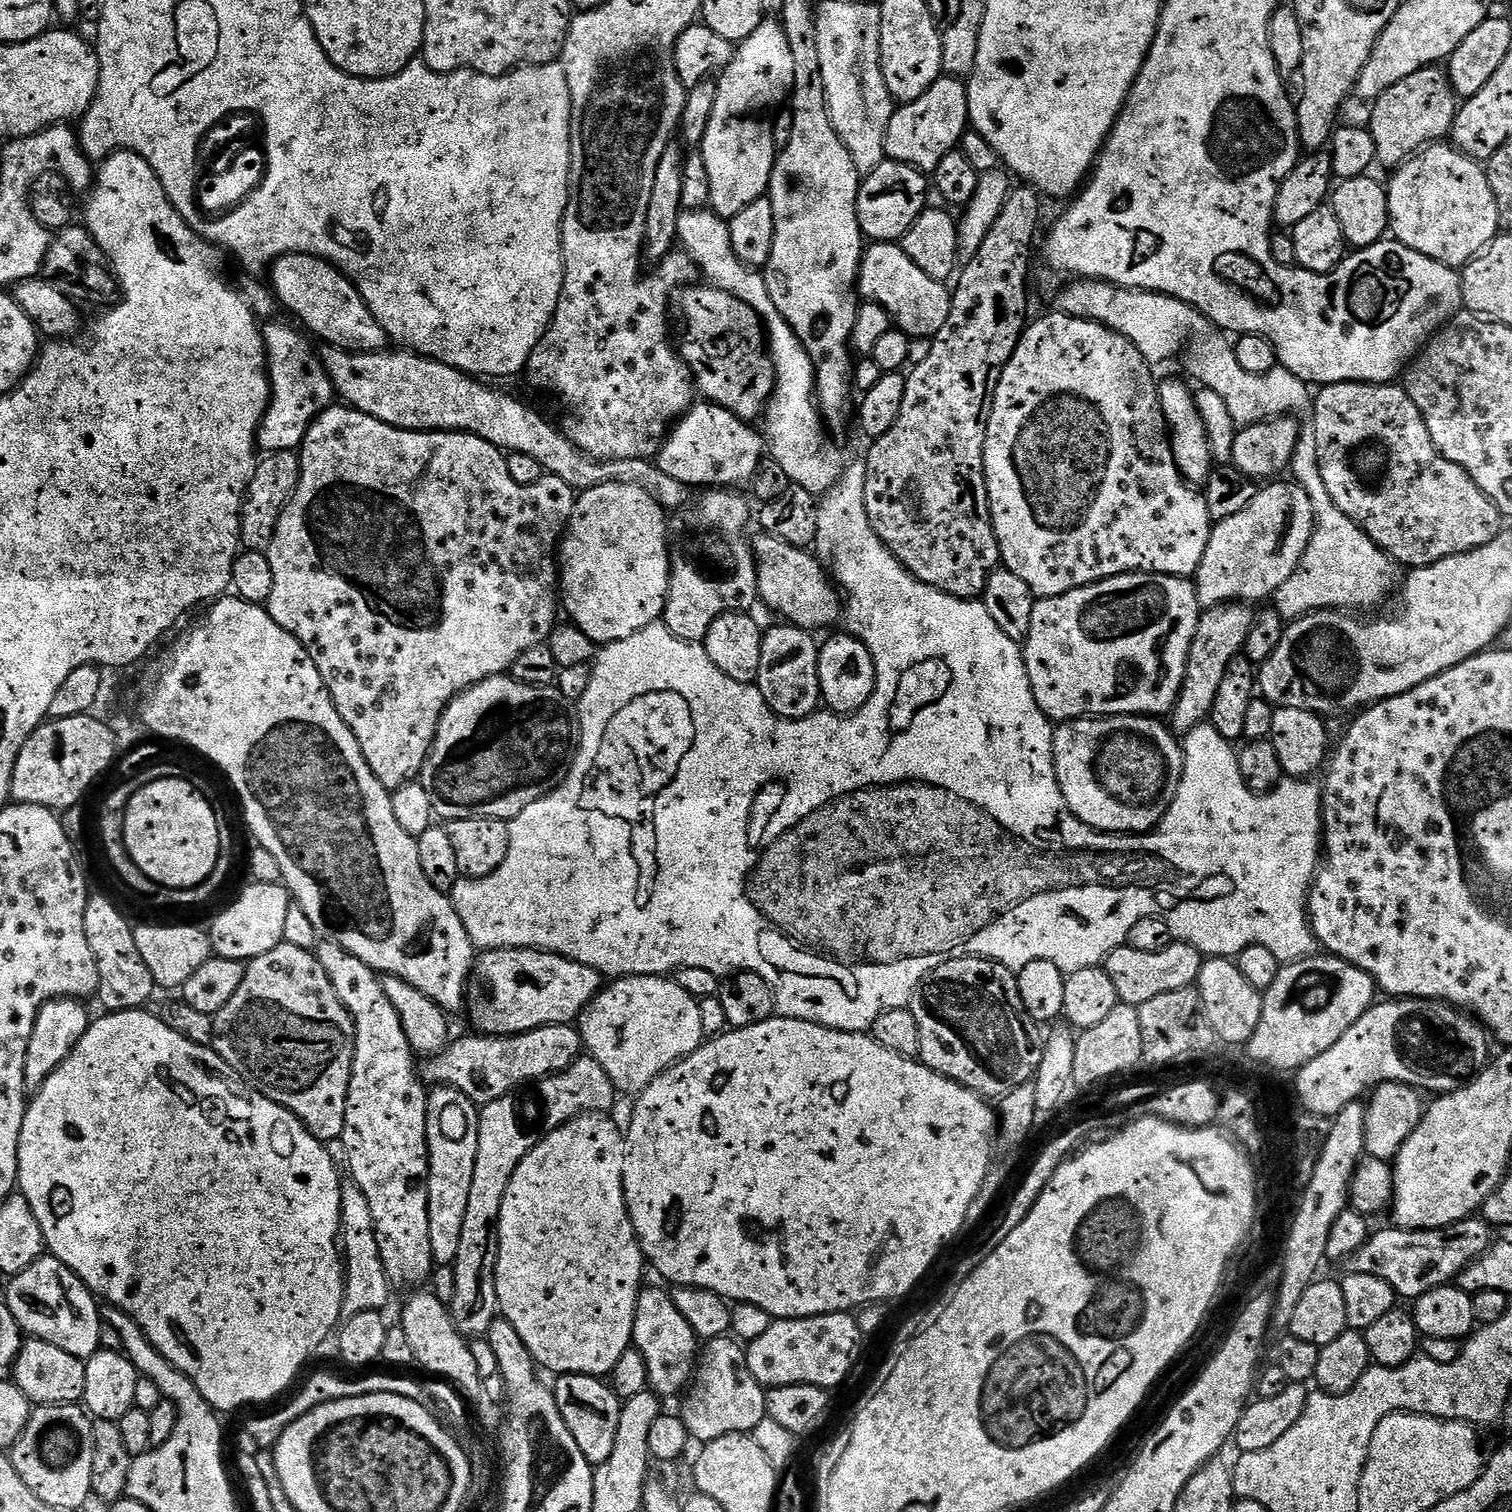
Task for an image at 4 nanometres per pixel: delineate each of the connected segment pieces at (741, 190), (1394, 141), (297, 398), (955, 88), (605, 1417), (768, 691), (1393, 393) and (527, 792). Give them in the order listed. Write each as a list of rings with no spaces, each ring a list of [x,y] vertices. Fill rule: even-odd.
[[[765,18],[750,34],[750,38],[741,40],[736,45],[734,58],[719,73],[716,80],[718,98],[714,98],[714,114],[710,114],[710,126],[706,126],[706,134],[702,151],[704,151],[704,172],[708,175],[708,200],[712,211],[725,218],[731,218],[750,206],[768,191],[768,183],[776,165],[778,149],[772,137],[770,117],[780,104],[789,99],[794,82],[794,54],[790,54],[790,42],[786,42],[784,26],[776,18]]]
[[[1443,67],[1423,68],[1402,82],[1394,82],[1371,105],[1372,124],[1370,131],[1376,147],[1377,165],[1395,170],[1417,152],[1443,141],[1452,131],[1458,111],[1458,97]]]
[[[276,318],[262,328],[264,349],[268,352],[268,380],[272,383],[268,409],[256,432],[259,451],[264,454],[299,449],[316,417],[334,404],[334,389],[324,363],[320,361],[317,345],[295,323],[292,324],[283,324]]]
[[[944,74],[934,82],[934,86],[930,86],[930,90],[926,90],[926,94],[922,94],[922,98],[909,104],[899,105],[893,111],[890,126],[886,126],[884,155],[894,162],[902,162],[910,165],[911,168],[916,168],[919,172],[930,174],[936,169],[938,162],[946,158],[946,154],[957,151],[960,139],[969,128],[968,85],[963,79]]]
[[[565,1372],[555,1377],[554,1391],[558,1410],[562,1410],[562,1418],[566,1426],[570,1426],[570,1434],[574,1434],[574,1442],[578,1442],[578,1450],[586,1454],[592,1465],[606,1462],[614,1450],[614,1438],[618,1434],[618,1418],[620,1417],[621,1399],[616,1395],[611,1383],[599,1376],[586,1374],[570,1374]]]
[[[776,622],[772,629],[767,629],[762,638],[762,659],[758,665],[758,678],[755,685],[760,689],[762,698],[766,698],[766,706],[774,714],[778,714],[784,720],[801,720],[807,716],[813,716],[821,707],[820,687],[818,686],[818,654],[820,644],[815,640],[813,633],[807,628],[797,628],[796,625],[787,622]]]
[[[1346,382],[1345,384],[1325,384],[1317,392],[1320,393],[1317,396],[1315,393],[1314,403],[1310,408],[1310,417],[1312,416],[1310,431],[1316,435],[1318,466],[1322,470],[1322,482],[1326,482],[1326,490],[1330,494],[1334,506],[1338,506],[1338,510],[1342,510],[1342,514],[1346,514],[1346,518],[1353,520],[1391,560],[1396,561],[1397,565],[1404,567],[1405,564],[1405,569],[1408,570],[1425,568],[1434,562],[1442,562],[1442,558],[1450,558],[1478,550],[1489,544],[1494,537],[1500,535],[1502,513],[1498,510],[1498,506],[1475,484],[1470,478],[1470,474],[1466,474],[1466,470],[1462,470],[1462,466],[1458,466],[1440,455],[1440,451],[1436,449],[1430,438],[1430,430],[1426,430],[1426,422],[1418,410],[1418,406],[1414,406],[1414,398],[1410,398],[1408,391],[1399,383],[1359,384],[1358,382]]]
[[[511,675],[491,676],[489,680],[478,682],[474,687],[460,692],[446,706],[442,718],[438,722],[436,737],[432,743],[430,754],[422,766],[418,783],[430,794],[430,802],[434,806],[436,816],[441,821],[461,820],[462,818],[494,818],[495,820],[513,820],[526,806],[538,802],[546,793],[553,792],[560,787],[560,783],[568,777],[568,769],[572,766],[572,757],[576,755],[578,747],[578,724],[574,719],[574,708],[568,699],[558,689],[526,686],[522,682],[512,679]]]

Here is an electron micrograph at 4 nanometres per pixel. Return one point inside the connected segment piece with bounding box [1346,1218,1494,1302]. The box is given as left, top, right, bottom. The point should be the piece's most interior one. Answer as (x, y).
(1414, 1262)

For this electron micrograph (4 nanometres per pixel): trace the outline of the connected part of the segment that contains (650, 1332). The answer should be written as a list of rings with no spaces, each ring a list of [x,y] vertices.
[[[648,1287],[641,1291],[634,1318],[632,1342],[646,1362],[649,1389],[657,1396],[679,1397],[691,1385],[698,1363],[698,1338],[694,1334],[694,1326],[690,1326],[690,1322],[682,1318],[678,1306],[674,1306],[671,1291],[663,1292],[660,1288]]]

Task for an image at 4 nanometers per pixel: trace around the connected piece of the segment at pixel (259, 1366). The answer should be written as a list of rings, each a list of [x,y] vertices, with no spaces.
[[[132,1008],[132,1009],[130,1009],[130,1010],[129,1010],[129,1011],[128,1011],[128,1012],[110,1012],[110,1013],[107,1013],[107,1014],[104,1014],[104,1015],[101,1015],[101,1017],[102,1017],[102,1018],[101,1018],[101,1020],[96,1020],[96,1019],[93,1019],[93,1020],[92,1020],[92,1021],[91,1021],[91,1023],[89,1023],[89,1026],[88,1026],[88,1029],[87,1029],[87,1030],[86,1030],[86,1034],[82,1034],[82,1042],[78,1042],[78,1046],[74,1046],[74,1050],[73,1050],[73,1051],[72,1051],[72,1053],[71,1053],[71,1054],[70,1054],[70,1058],[66,1058],[66,1062],[62,1062],[62,1066],[58,1066],[58,1070],[54,1070],[54,1074],[50,1074],[50,1078],[46,1078],[46,1082],[45,1082],[45,1083],[44,1083],[44,1084],[43,1084],[43,1085],[42,1085],[42,1086],[41,1086],[41,1087],[40,1087],[40,1091],[39,1091],[39,1092],[37,1092],[37,1093],[35,1093],[35,1095],[33,1095],[33,1096],[32,1096],[32,1097],[31,1097],[31,1099],[32,1099],[32,1104],[31,1104],[31,1100],[30,1100],[30,1103],[29,1103],[29,1104],[28,1104],[28,1105],[27,1105],[27,1107],[25,1107],[25,1109],[24,1109],[24,1121],[23,1121],[23,1122],[22,1122],[22,1130],[21,1130],[21,1131],[20,1131],[20,1145],[19,1145],[19,1146],[18,1146],[18,1192],[19,1192],[19,1195],[22,1195],[22,1196],[24,1196],[24,1197],[25,1197],[25,1198],[26,1198],[26,1202],[30,1202],[30,1210],[34,1210],[34,1218],[38,1218],[38,1226],[42,1226],[42,1234],[43,1234],[43,1235],[44,1235],[44,1243],[45,1243],[45,1245],[46,1245],[46,1248],[47,1248],[47,1251],[48,1251],[48,1252],[49,1252],[49,1253],[51,1253],[51,1255],[53,1255],[53,1256],[57,1256],[57,1257],[58,1257],[58,1259],[59,1259],[59,1260],[60,1260],[60,1261],[61,1261],[61,1262],[63,1262],[63,1263],[64,1263],[64,1264],[65,1264],[65,1265],[66,1265],[66,1266],[67,1266],[67,1268],[68,1268],[68,1269],[70,1269],[70,1270],[71,1270],[71,1271],[72,1271],[72,1273],[74,1273],[74,1274],[75,1274],[75,1276],[77,1276],[77,1277],[78,1277],[78,1279],[80,1279],[80,1280],[81,1280],[81,1281],[82,1281],[82,1282],[83,1282],[83,1283],[84,1283],[84,1285],[86,1285],[86,1287],[87,1287],[87,1288],[89,1288],[89,1290],[90,1290],[90,1291],[92,1291],[92,1292],[93,1292],[93,1294],[95,1294],[95,1295],[96,1295],[96,1296],[97,1296],[97,1297],[100,1297],[100,1298],[103,1298],[103,1296],[105,1296],[105,1298],[106,1298],[106,1299],[108,1299],[108,1301],[107,1301],[107,1303],[108,1303],[108,1304],[109,1304],[109,1305],[111,1305],[111,1307],[113,1307],[113,1308],[121,1308],[121,1309],[122,1309],[122,1310],[123,1310],[123,1312],[125,1312],[125,1313],[126,1313],[126,1314],[130,1314],[130,1318],[134,1318],[134,1322],[138,1322],[138,1326],[142,1326],[142,1330],[143,1330],[143,1331],[144,1331],[144,1333],[145,1333],[145,1334],[146,1334],[146,1338],[150,1338],[150,1342],[151,1342],[151,1343],[152,1343],[152,1344],[153,1344],[153,1345],[154,1345],[154,1346],[155,1346],[155,1348],[157,1348],[157,1349],[158,1349],[158,1351],[160,1351],[160,1352],[161,1352],[161,1353],[162,1353],[162,1354],[163,1354],[163,1356],[165,1356],[165,1357],[166,1357],[166,1358],[167,1358],[167,1359],[168,1359],[168,1360],[169,1360],[169,1362],[170,1362],[170,1363],[172,1363],[172,1364],[173,1364],[173,1365],[174,1365],[174,1366],[178,1366],[178,1370],[182,1370],[182,1374],[186,1374],[186,1375],[187,1375],[187,1376],[189,1376],[189,1378],[190,1378],[190,1379],[192,1379],[192,1380],[193,1380],[193,1382],[195,1382],[195,1384],[196,1384],[196,1385],[197,1385],[197,1386],[198,1386],[198,1390],[199,1390],[199,1391],[200,1391],[200,1393],[201,1393],[201,1394],[202,1394],[202,1398],[206,1398],[206,1402],[207,1402],[207,1403],[208,1403],[208,1405],[209,1405],[209,1406],[211,1406],[211,1407],[213,1407],[213,1408],[215,1408],[215,1409],[216,1409],[216,1411],[217,1411],[217,1413],[220,1413],[220,1414],[224,1414],[224,1412],[232,1412],[232,1411],[234,1411],[234,1410],[235,1410],[235,1408],[240,1408],[240,1407],[242,1407],[242,1406],[243,1406],[243,1404],[264,1404],[264,1403],[266,1403],[266,1402],[267,1402],[267,1400],[272,1400],[272,1399],[274,1399],[274,1398],[275,1398],[275,1396],[280,1396],[280,1395],[282,1395],[282,1394],[283,1394],[283,1392],[284,1392],[284,1391],[286,1391],[286,1390],[287,1390],[287,1388],[288,1388],[288,1387],[290,1387],[290,1386],[291,1386],[291,1384],[292,1384],[292,1379],[294,1379],[294,1378],[295,1378],[295,1376],[296,1376],[296,1375],[298,1375],[298,1374],[299,1374],[299,1372],[300,1372],[300,1367],[302,1367],[302,1366],[303,1366],[303,1364],[304,1364],[304,1363],[306,1363],[306,1362],[307,1362],[307,1360],[308,1360],[308,1359],[310,1359],[310,1358],[311,1358],[311,1356],[312,1356],[312,1355],[314,1355],[314,1354],[315,1354],[315,1352],[316,1352],[316,1351],[318,1351],[318,1350],[319,1350],[319,1348],[320,1348],[320,1343],[322,1343],[322,1342],[323,1342],[323,1340],[324,1340],[324,1339],[326,1339],[326,1338],[327,1338],[327,1336],[328,1336],[328,1335],[330,1335],[330,1334],[331,1334],[331,1332],[332,1332],[332,1335],[333,1335],[333,1332],[334,1332],[334,1329],[335,1329],[335,1328],[336,1328],[336,1327],[337,1327],[337,1325],[339,1325],[339,1324],[340,1324],[340,1323],[341,1323],[341,1320],[342,1320],[342,1317],[341,1317],[341,1314],[340,1314],[340,1311],[341,1311],[341,1310],[342,1310],[342,1306],[343,1306],[343,1305],[344,1305],[344,1262],[343,1262],[343,1259],[342,1259],[342,1248],[341,1248],[341,1245],[340,1245],[340,1244],[339,1244],[339,1243],[338,1243],[338,1241],[339,1241],[339,1240],[340,1240],[340,1239],[341,1239],[341,1234],[340,1234],[340,1225],[341,1225],[341,1223],[342,1223],[342,1217],[343,1217],[343,1215],[344,1215],[344,1190],[343,1190],[343,1187],[342,1187],[342,1179],[341,1179],[341,1180],[340,1180],[340,1172],[339,1172],[339,1170],[338,1170],[338,1169],[336,1169],[336,1164],[335,1164],[335,1162],[334,1162],[334,1161],[332,1161],[332,1156],[331,1156],[331,1154],[330,1154],[330,1153],[328,1153],[328,1152],[327,1152],[327,1150],[326,1150],[326,1149],[324,1149],[324,1148],[327,1148],[327,1147],[326,1147],[326,1144],[325,1144],[325,1141],[323,1141],[323,1140],[319,1140],[319,1139],[318,1139],[318,1138],[314,1138],[314,1134],[310,1134],[310,1130],[309,1130],[309,1129],[308,1129],[308,1127],[306,1127],[306,1126],[305,1126],[305,1124],[304,1124],[304,1122],[303,1122],[303,1121],[302,1121],[302,1120],[299,1120],[299,1118],[298,1118],[298,1117],[296,1117],[296,1115],[295,1115],[295,1114],[294,1114],[294,1113],[292,1113],[292,1112],[291,1112],[291,1111],[290,1111],[290,1110],[286,1110],[286,1109],[285,1109],[285,1108],[283,1108],[283,1106],[282,1106],[282,1105],[280,1105],[280,1104],[276,1104],[276,1103],[275,1103],[275,1102],[273,1102],[273,1100],[271,1100],[271,1099],[270,1099],[270,1098],[266,1098],[266,1097],[265,1097],[265,1096],[263,1096],[263,1095],[262,1095],[262,1093],[260,1093],[260,1092],[257,1092],[257,1091],[256,1091],[256,1089],[255,1089],[255,1088],[253,1088],[253,1087],[252,1087],[252,1085],[251,1085],[251,1084],[249,1084],[249,1083],[247,1083],[247,1082],[246,1082],[246,1081],[245,1081],[245,1079],[244,1079],[244,1077],[243,1077],[243,1076],[240,1076],[240,1075],[239,1075],[239,1074],[238,1074],[238,1073],[237,1073],[237,1072],[235,1072],[235,1071],[234,1071],[234,1069],[233,1069],[233,1068],[232,1068],[232,1067],[231,1067],[231,1066],[229,1066],[229,1064],[227,1064],[227,1063],[226,1063],[226,1062],[225,1062],[225,1060],[223,1060],[223,1058],[222,1058],[222,1057],[221,1057],[221,1056],[220,1056],[220,1055],[219,1055],[219,1054],[218,1054],[218,1053],[217,1053],[217,1052],[216,1052],[216,1050],[215,1050],[215,1048],[213,1048],[213,1047],[211,1047],[211,1046],[209,1046],[209,1045],[206,1045],[206,1044],[195,1044],[195,1043],[194,1043],[194,1042],[190,1042],[190,1038],[182,1038],[182,1034],[174,1034],[174,1030],[170,1030],[170,1026],[166,1026],[166,1022],[162,1022],[162,1021],[161,1021],[161,1020],[160,1020],[160,1017],[159,1017],[159,1015],[157,1015],[157,1013],[156,1013],[156,1012],[155,1012],[155,1011],[153,1011],[153,1012],[148,1012],[148,1011],[149,1011],[149,1010],[141,1010],[141,1009],[138,1009],[138,1008]]]

